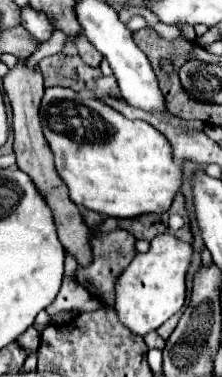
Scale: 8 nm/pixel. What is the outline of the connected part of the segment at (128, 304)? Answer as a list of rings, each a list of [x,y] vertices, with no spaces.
[[[158,234],[146,254],[138,254],[116,282],[116,312],[120,322],[144,336],[160,328],[174,316],[186,300],[186,272],[192,262],[192,244],[174,238],[172,234]]]

